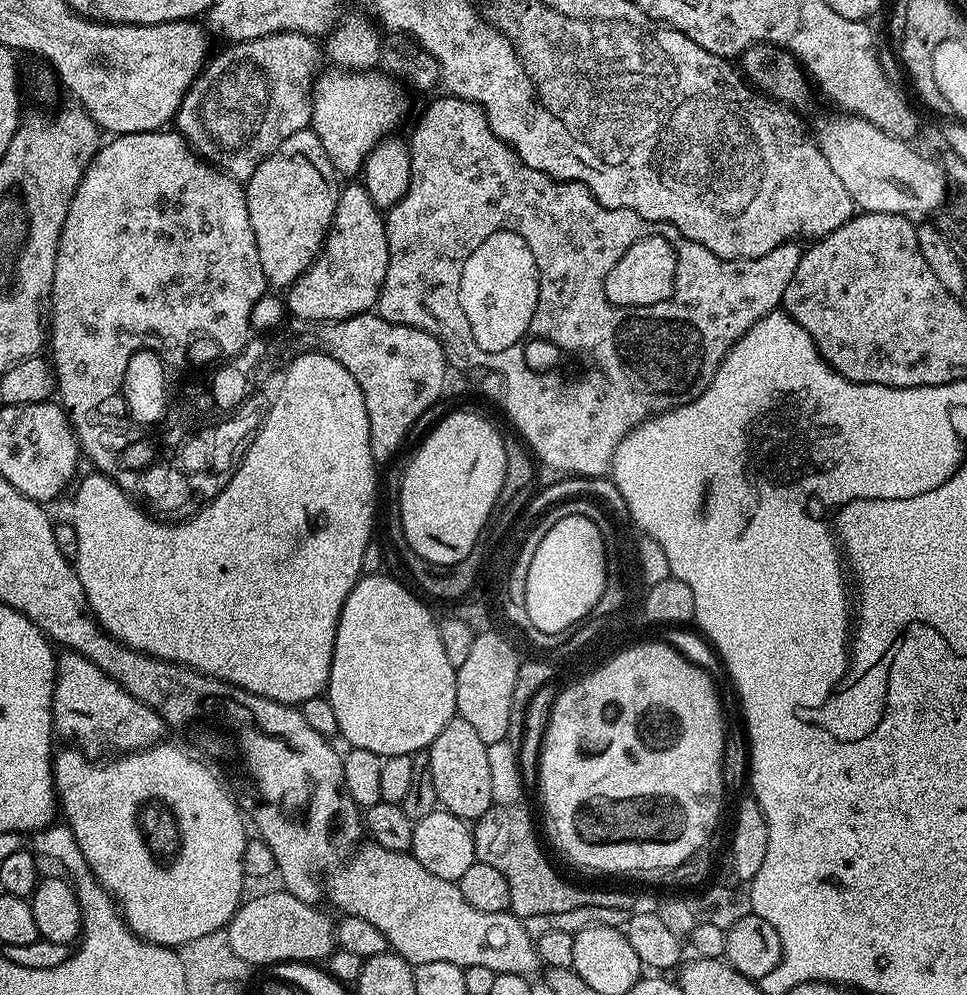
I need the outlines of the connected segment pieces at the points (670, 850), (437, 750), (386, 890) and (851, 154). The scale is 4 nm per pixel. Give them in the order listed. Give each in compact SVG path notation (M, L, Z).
M638 642L636 651L628 652L628 655L619 655L608 665L602 666L596 672L589 671L584 677L586 677L585 680L570 685L565 692L561 691L557 695L540 748L538 791L540 790L541 794L544 795L544 808L548 811L548 820L552 823L553 830L556 831L557 842L564 847L565 854L574 863L581 864L584 868L593 868L596 872L652 872L652 874L656 874L661 868L673 868L686 862L686 858L690 858L690 854L701 851L707 845L704 843L707 842L708 835L715 830L716 823L720 820L720 807L724 804L724 712L720 709L720 700L716 697L716 688L712 685L711 678L698 665L691 664L682 653L675 652L670 645L646 644L646 642Z
M457 714L452 717L450 722L446 722L442 734L438 734L438 738L434 738L434 742L428 745L426 749L428 761L430 762L430 778L434 778L434 790L436 791L439 807L465 822L479 820L482 814L486 814L494 807L491 798L487 748L488 745L484 744L482 738L478 738L478 733L470 727L470 722L466 722L466 718L462 718Z
M374 842L361 843L360 847L353 852L349 860L344 861L335 872L331 873L326 880L326 896L339 911L346 916L354 918L363 918L366 922L371 922L377 930L382 930L382 934L388 940L388 947L393 952L397 952L400 957L407 960L409 964L415 966L422 962L454 962L454 966L466 969L470 966L487 966L489 970L495 972L505 972L506 974L518 974L519 976L531 977L535 968L541 967L540 955L536 952L536 946L530 935L524 928L524 921L521 917L513 916L511 911L495 912L494 914L486 914L482 910L474 910L474 906L470 906L470 902L466 902L466 898L462 898L462 890L459 883L455 880L447 880L446 878L438 878L438 874L430 874L430 870L426 870L426 866L422 866L422 862L418 862L412 857L411 852L395 852L394 850L386 850L382 846L378 846Z
M836 114L824 124L818 143L830 170L846 186L855 207L866 212L897 212L911 217L912 212L939 213L945 207L950 181L943 167L915 152L909 141L884 132L861 116Z

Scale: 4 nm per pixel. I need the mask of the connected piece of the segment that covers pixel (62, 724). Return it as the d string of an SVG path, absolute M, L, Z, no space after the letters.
M71 650L61 651L56 662L56 683L52 686L52 727L59 739L61 736L68 740L64 742L75 746L89 758L151 748L165 739L166 731L164 719L155 710L138 702L138 698L110 678L110 674L94 666L90 658Z

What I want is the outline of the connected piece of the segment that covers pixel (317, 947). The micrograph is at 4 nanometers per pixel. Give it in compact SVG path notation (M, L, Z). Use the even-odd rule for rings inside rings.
M283 890L264 892L261 896L254 897L253 900L245 899L226 925L230 947L234 950L234 954L244 960L248 966L254 966L254 964L275 966L288 961L327 961L328 957L338 947L336 942L336 924L322 909L323 907L314 904L298 902L298 898L294 898L294 894Z

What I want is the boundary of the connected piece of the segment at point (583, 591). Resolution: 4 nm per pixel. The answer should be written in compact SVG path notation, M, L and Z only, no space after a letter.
M568 517L547 531L546 537L539 538L538 550L530 558L530 570L526 574L525 608L534 626L544 632L572 630L591 613L600 600L607 582L610 564L604 557L606 541L599 533L598 527L590 518Z

